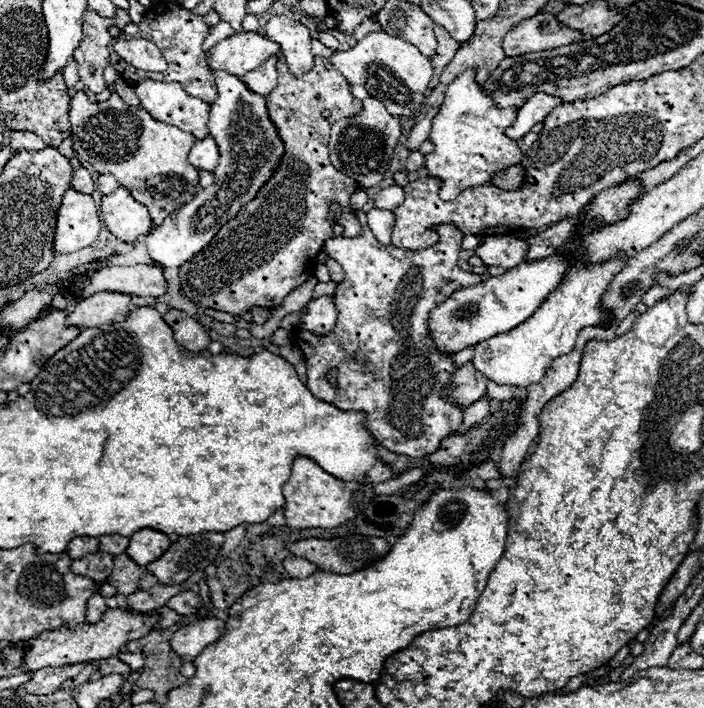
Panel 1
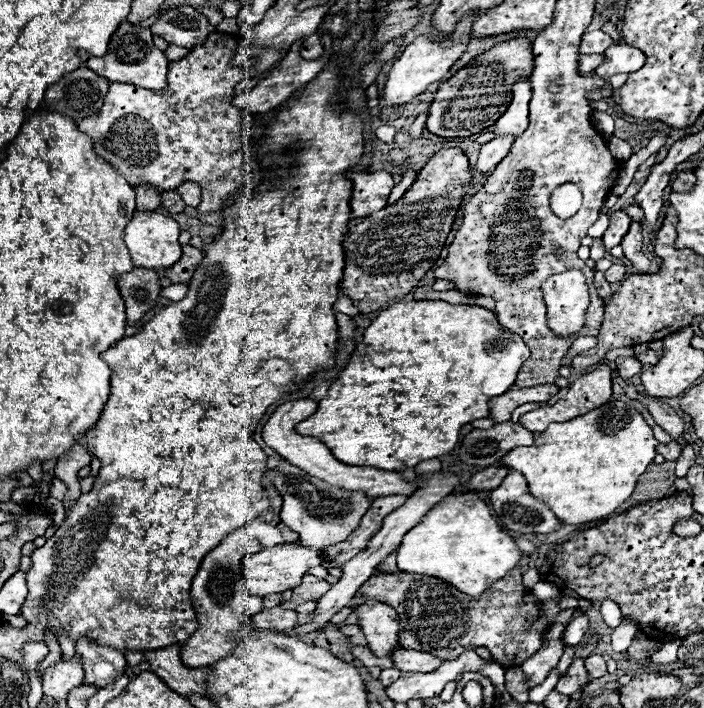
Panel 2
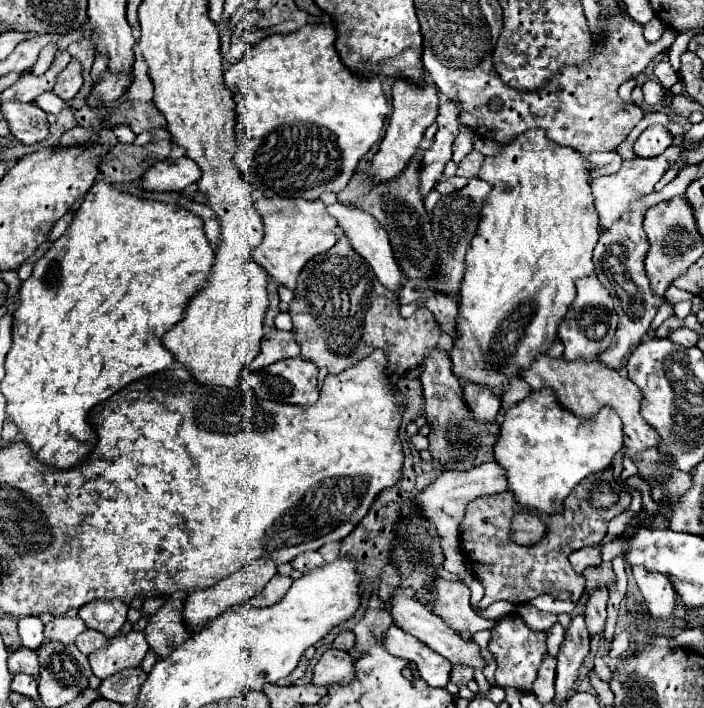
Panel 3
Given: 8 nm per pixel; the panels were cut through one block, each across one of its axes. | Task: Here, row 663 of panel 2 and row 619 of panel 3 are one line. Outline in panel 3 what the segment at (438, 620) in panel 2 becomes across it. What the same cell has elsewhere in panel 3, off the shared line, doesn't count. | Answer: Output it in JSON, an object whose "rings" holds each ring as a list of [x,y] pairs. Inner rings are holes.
{"rings":[[[506,614],[498,618],[492,638],[490,638],[490,652],[498,660],[498,670],[496,670],[496,684],[498,686],[514,686],[520,688],[522,692],[532,690],[532,682],[536,680],[536,672],[540,670],[540,664],[544,656],[548,654],[546,648],[546,632],[532,632],[524,620],[520,620],[518,614]]]}

